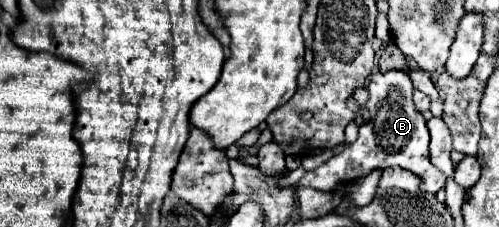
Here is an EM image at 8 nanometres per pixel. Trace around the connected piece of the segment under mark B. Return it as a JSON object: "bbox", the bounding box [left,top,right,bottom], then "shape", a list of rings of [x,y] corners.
{"bbox":[297,70,445,192],"shape":[[[389,70],[389,72],[375,72],[369,76],[369,84],[367,84],[367,90],[369,90],[369,100],[367,100],[367,116],[369,120],[365,120],[361,126],[359,126],[359,138],[349,144],[341,154],[333,156],[331,160],[327,160],[325,164],[321,164],[319,168],[307,172],[297,184],[299,186],[311,186],[311,188],[319,188],[319,190],[333,190],[337,182],[351,182],[355,178],[361,178],[361,176],[367,176],[373,168],[389,168],[389,166],[399,166],[399,168],[405,168],[405,170],[411,170],[413,174],[417,174],[423,184],[421,184],[421,190],[425,192],[439,192],[443,186],[445,186],[445,176],[441,172],[437,172],[437,168],[429,162],[429,130],[427,130],[427,120],[423,118],[423,114],[415,108],[413,104],[413,92],[415,92],[415,86],[409,78],[407,72],[403,70]]]}

